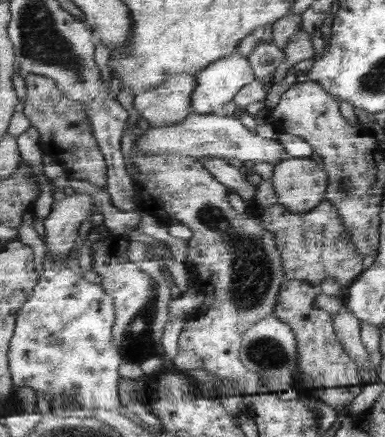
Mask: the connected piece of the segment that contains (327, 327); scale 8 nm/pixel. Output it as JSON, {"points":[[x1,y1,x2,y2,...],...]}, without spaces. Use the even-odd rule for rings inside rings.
{"points":[[287,280,281,287,280,302,277,303,276,316,292,325,300,345,301,360,296,374,300,389,341,388,363,384,358,362,348,355,340,337,337,336,334,317,327,310,314,308,315,298,317,294,313,292,311,283]]}

